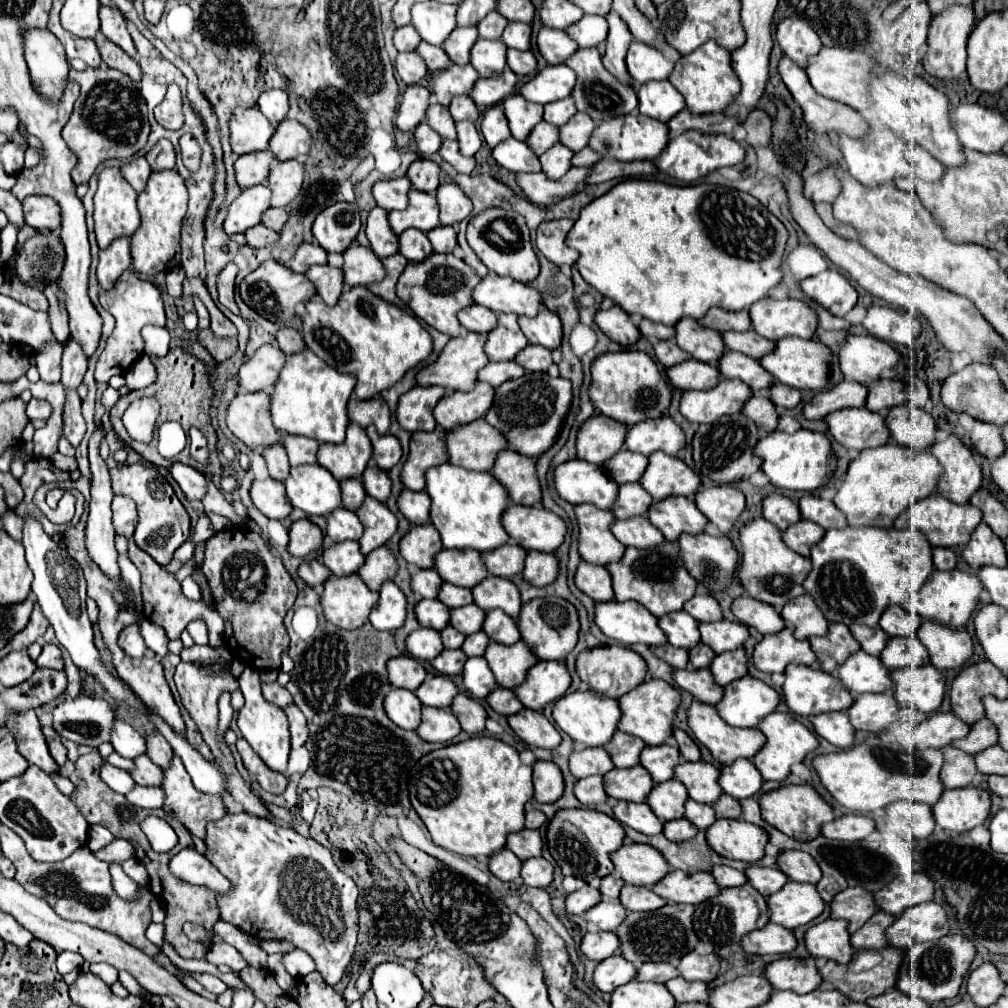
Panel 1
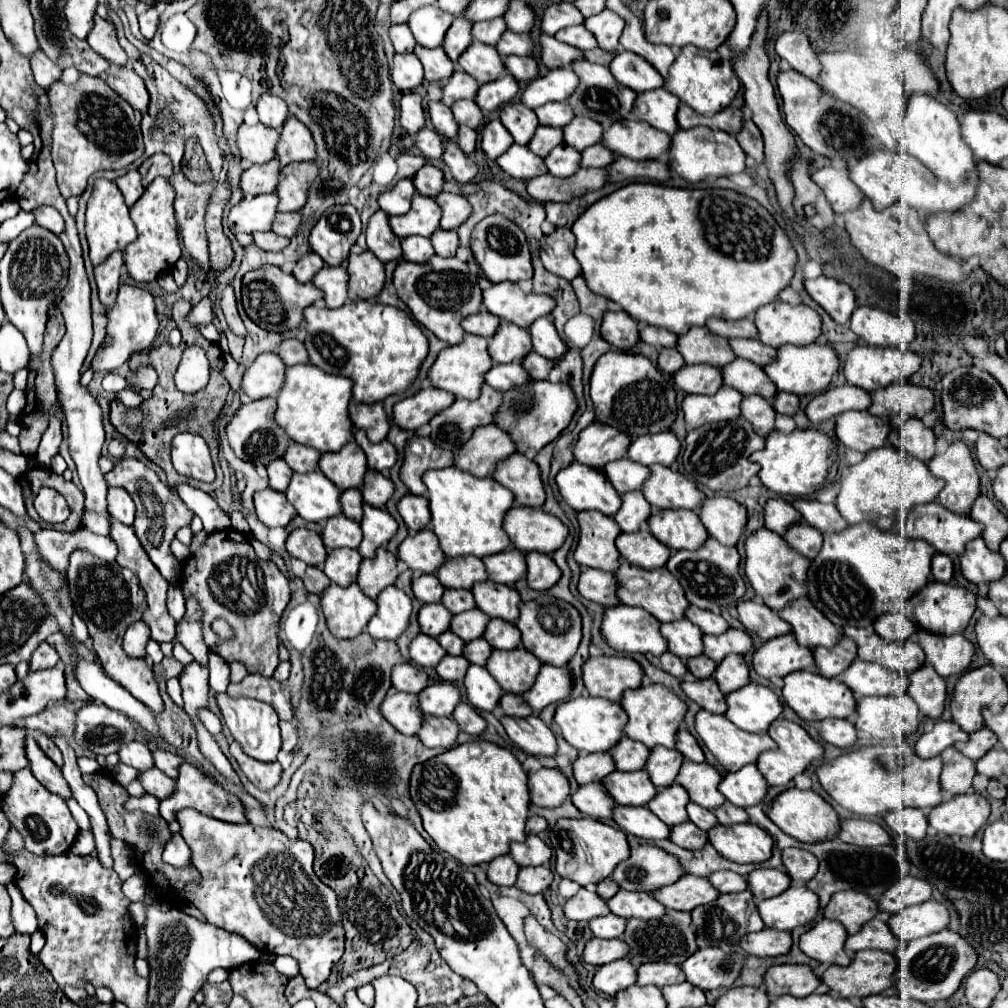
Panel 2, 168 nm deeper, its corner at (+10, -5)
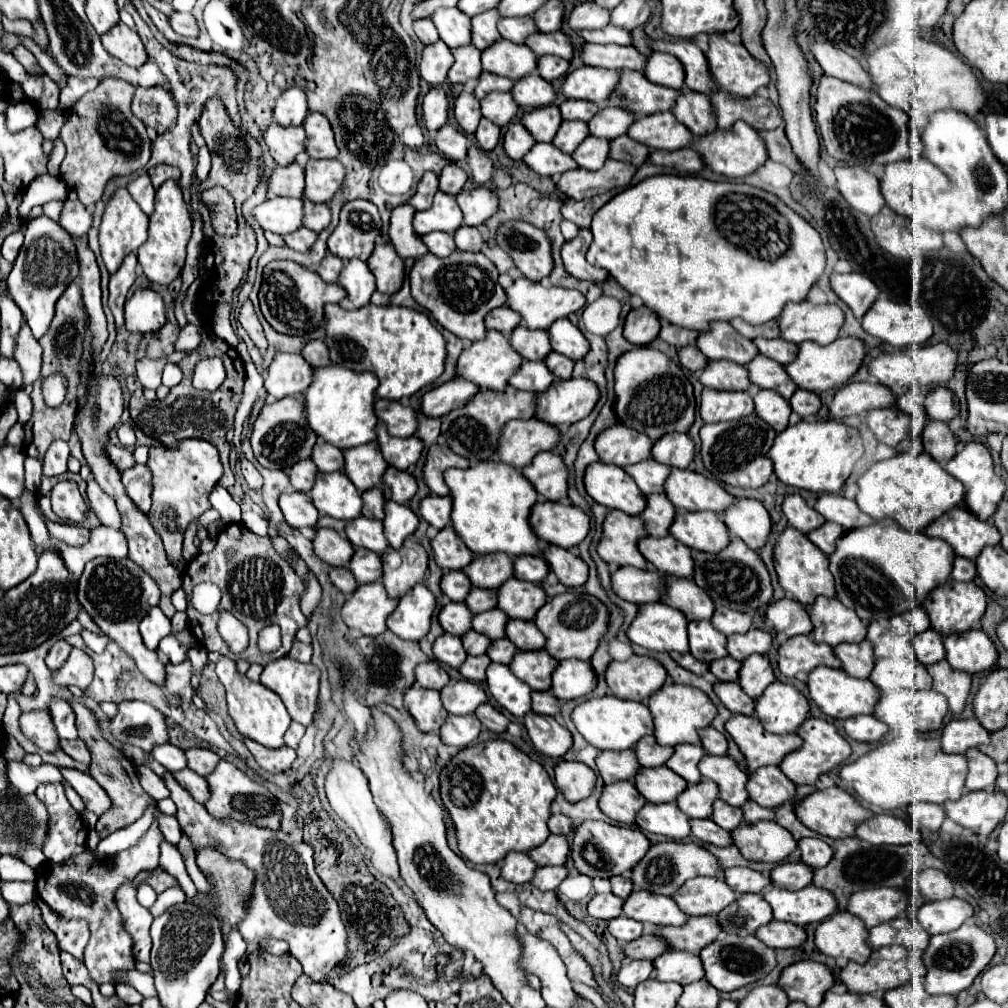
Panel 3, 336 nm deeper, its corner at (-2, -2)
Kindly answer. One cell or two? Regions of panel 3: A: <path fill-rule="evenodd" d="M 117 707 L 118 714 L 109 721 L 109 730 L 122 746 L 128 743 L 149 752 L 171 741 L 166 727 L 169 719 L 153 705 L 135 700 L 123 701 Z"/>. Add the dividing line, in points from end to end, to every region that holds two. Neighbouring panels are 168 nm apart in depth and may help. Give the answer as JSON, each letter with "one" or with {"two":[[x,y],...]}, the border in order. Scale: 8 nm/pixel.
{"A":"one"}

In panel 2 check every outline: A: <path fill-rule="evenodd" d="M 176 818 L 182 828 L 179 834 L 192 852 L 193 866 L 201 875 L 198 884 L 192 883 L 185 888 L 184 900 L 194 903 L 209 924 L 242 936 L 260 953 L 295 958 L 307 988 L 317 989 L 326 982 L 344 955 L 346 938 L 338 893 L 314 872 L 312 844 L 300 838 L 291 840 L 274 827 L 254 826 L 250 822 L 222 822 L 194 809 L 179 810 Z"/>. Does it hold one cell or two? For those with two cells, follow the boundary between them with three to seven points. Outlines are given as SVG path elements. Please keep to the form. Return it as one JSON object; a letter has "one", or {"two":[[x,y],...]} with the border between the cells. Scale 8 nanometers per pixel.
{"A":"one"}

